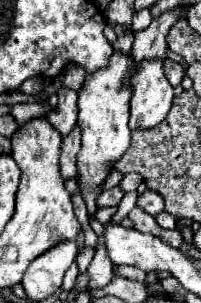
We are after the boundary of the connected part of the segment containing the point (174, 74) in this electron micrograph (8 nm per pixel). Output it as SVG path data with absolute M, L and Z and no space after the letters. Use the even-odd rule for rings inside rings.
M166 59L166 61L164 61L164 75L168 75L168 81L172 83L172 87L180 85L182 75L184 75L182 65L180 65L180 63L174 63L174 61L170 61L170 59Z

